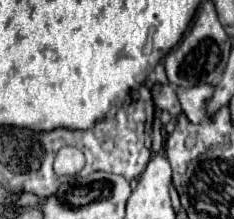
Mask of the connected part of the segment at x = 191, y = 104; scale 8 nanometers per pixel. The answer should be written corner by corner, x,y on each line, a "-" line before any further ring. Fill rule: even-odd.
199,84
197,88
177,88
181,110
193,124
199,124
207,116
207,98
213,96
211,84

